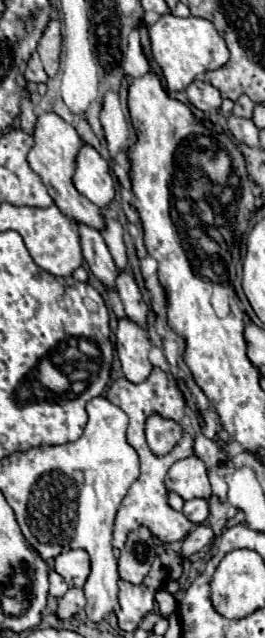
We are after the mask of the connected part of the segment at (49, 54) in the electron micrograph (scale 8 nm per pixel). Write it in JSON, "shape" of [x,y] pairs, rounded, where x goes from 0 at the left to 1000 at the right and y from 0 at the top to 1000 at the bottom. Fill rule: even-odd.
{"shape":[[[204,30],[174,42],[166,58],[143,67],[143,86],[166,99],[166,108],[174,108],[181,121],[204,121],[211,111],[219,111],[226,80],[234,80],[234,45],[226,45],[226,33]]]}

